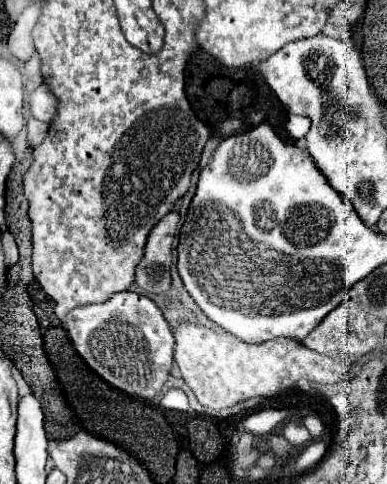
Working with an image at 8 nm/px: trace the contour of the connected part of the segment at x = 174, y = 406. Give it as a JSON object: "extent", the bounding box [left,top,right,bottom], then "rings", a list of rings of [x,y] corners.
{"extent":[162,389,188,413],"rings":[[[170,389],[164,397],[162,397],[162,409],[168,409],[168,411],[180,411],[180,413],[186,413],[188,411],[188,397],[184,395],[184,391],[178,391],[178,389]]]}

